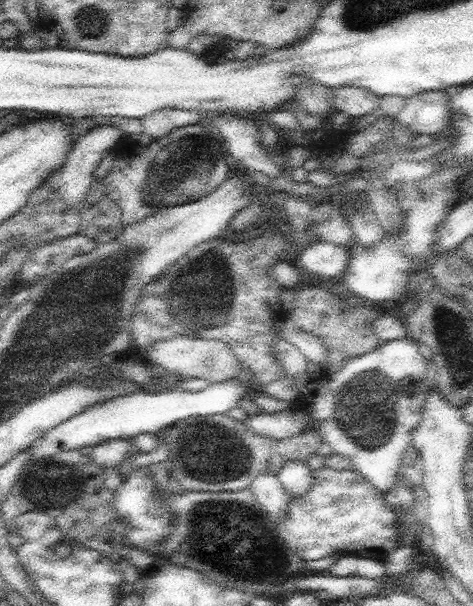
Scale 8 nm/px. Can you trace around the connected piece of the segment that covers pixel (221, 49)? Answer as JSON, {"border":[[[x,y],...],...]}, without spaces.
{"border":[[[202,34],[190,42],[187,49],[208,64],[222,64],[235,58],[238,44],[225,36]]]}

